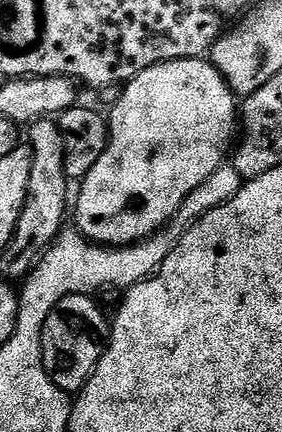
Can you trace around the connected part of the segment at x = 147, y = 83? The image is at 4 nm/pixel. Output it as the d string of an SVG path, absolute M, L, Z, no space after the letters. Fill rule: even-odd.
M189 57L183 61L169 61L168 63L160 63L156 67L148 67L148 71L144 71L140 75L133 77L132 80L127 81L121 93L122 98L115 103L114 110L108 113L108 140L104 155L100 155L96 167L92 167L92 171L88 171L88 175L82 178L80 182L82 190L79 193L77 190L76 193L78 206L75 209L73 206L72 209L73 216L74 213L78 216L78 222L76 222L78 232L86 240L107 247L137 245L138 242L153 237L155 233L171 224L173 217L184 203L184 199L188 195L192 195L192 191L196 191L196 187L203 185L227 160L228 154L232 149L232 142L236 137L236 94L227 87L226 81L220 75L220 71L209 60Z

